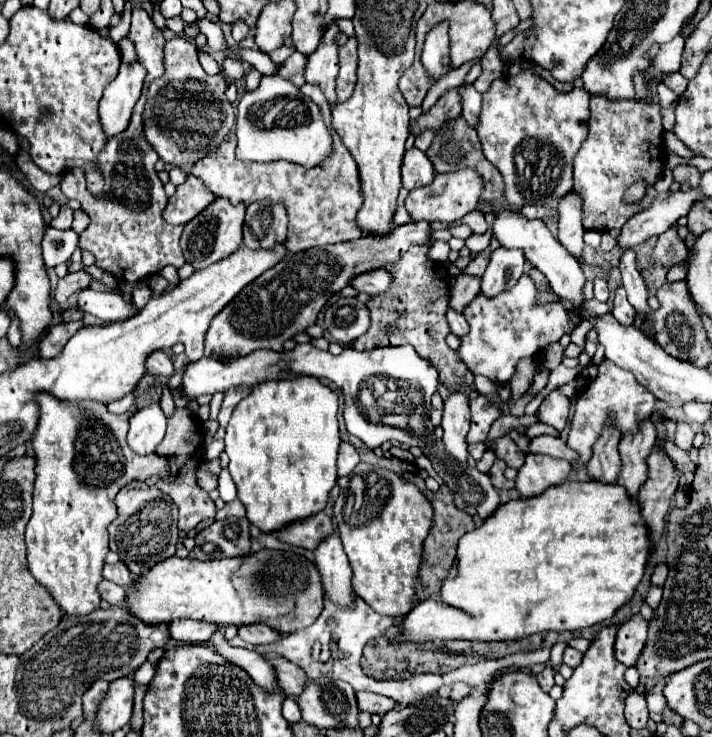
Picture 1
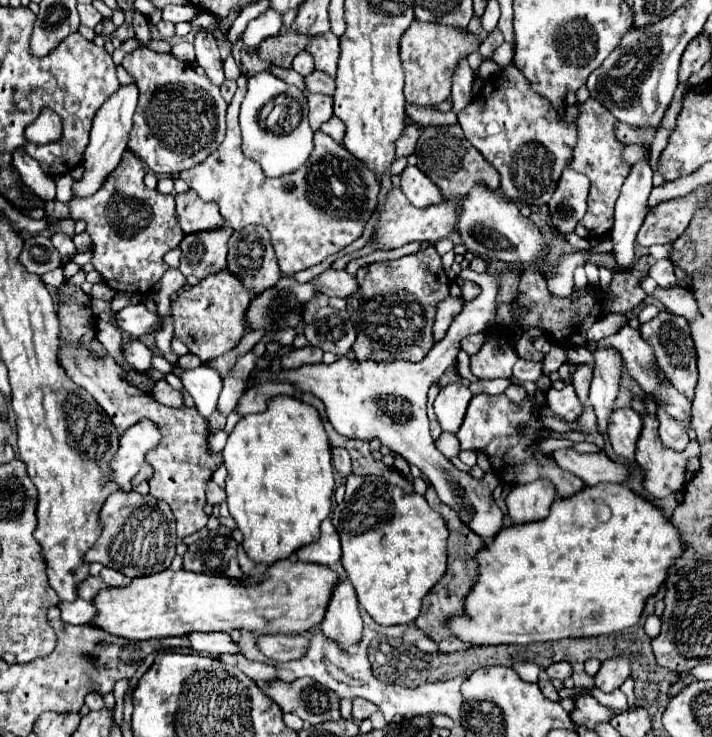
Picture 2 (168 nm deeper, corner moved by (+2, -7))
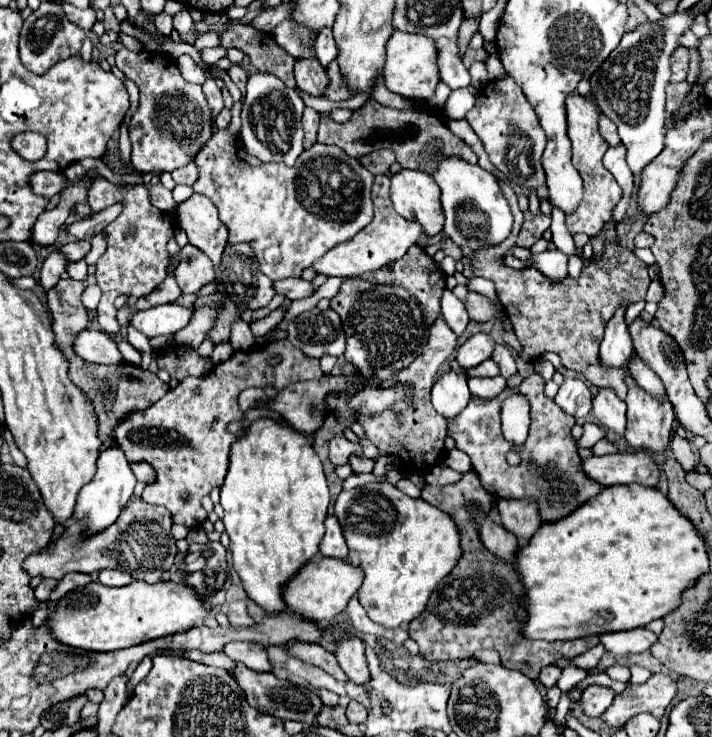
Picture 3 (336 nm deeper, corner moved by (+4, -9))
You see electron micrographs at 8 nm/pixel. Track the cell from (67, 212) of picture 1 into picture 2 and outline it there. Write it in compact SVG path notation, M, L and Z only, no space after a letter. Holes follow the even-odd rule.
M59 231L59 233L55 233L55 235L51 237L51 241L53 241L53 247L59 251L63 263L73 261L73 257L77 255L77 249L75 249L75 245L73 245L73 241L71 241L69 235L65 235L65 233Z

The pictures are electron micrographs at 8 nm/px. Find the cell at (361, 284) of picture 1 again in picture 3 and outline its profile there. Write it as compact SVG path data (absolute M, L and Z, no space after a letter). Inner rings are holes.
M301 277L297 279L285 279L285 281L275 281L275 291L277 293L283 293L287 299L305 299L305 297L311 297L315 293L313 289L313 283L311 281L305 281Z

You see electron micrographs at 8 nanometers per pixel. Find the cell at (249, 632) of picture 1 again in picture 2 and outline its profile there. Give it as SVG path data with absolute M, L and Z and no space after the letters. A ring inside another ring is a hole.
M261 635L259 649L273 661L295 661L307 653L307 635Z

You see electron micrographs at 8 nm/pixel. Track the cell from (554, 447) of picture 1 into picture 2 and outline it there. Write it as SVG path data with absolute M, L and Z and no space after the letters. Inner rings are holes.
M563 449L563 451L553 451L555 461L559 467L571 471L579 479L583 479L587 485L597 485L597 483L623 483L629 479L629 469L627 465L609 459L605 453L593 453L593 455L583 455L573 449Z

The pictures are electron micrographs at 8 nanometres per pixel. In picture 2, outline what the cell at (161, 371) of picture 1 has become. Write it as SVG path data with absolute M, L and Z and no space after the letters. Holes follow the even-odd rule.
M137 339L125 341L125 345L123 345L123 355L125 355L127 363L129 363L135 371L139 371L139 373L143 373L143 371L147 371L147 369L151 367L151 357L153 357L153 353L151 353L141 341L137 341Z

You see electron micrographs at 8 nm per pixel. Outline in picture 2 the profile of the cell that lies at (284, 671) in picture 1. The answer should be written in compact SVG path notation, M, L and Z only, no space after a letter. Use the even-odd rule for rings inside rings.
M219 655L219 659L223 663L235 665L239 671L243 671L249 679L253 679L255 683L263 685L267 681L275 681L275 667L267 665L267 663L259 663L259 661L249 661L243 655Z

